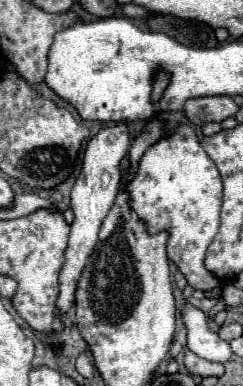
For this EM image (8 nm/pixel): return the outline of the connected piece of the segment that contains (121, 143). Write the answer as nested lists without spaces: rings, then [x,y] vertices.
[[[108,125],[104,127],[86,147],[82,173],[78,175],[78,181],[70,193],[70,209],[74,211],[74,221],[70,225],[70,237],[68,247],[64,251],[64,265],[60,269],[60,287],[58,287],[58,299],[56,307],[64,315],[74,305],[74,293],[78,287],[78,279],[84,271],[84,265],[88,263],[88,257],[92,255],[96,243],[98,243],[98,231],[102,227],[102,221],[110,207],[114,205],[118,183],[120,183],[120,171],[118,165],[122,157],[128,153],[128,127],[126,125]]]

